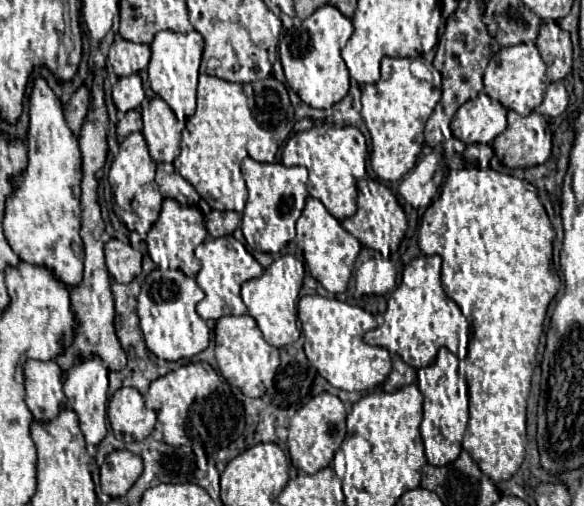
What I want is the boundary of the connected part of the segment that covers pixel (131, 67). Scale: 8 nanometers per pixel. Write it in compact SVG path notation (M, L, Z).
M116 37L114 45L110 47L110 63L118 77L128 77L144 67L148 67L150 61L150 47L142 43L132 43L122 37Z

